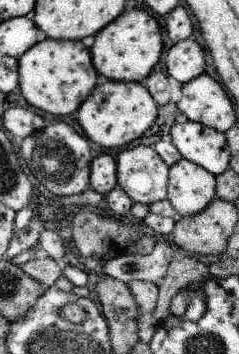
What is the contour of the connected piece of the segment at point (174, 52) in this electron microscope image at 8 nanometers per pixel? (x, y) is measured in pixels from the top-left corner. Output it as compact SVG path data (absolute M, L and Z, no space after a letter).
M185 39L174 44L166 57L167 72L181 84L191 82L201 74L204 52L201 46L193 39Z

